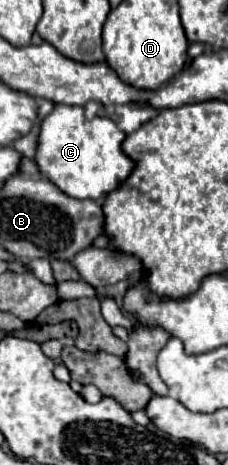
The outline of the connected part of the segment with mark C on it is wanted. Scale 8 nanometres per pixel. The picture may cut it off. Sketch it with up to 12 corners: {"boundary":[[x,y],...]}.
{"boundary":[[43,118],[35,160],[67,196],[101,200],[135,170],[113,120]]}

